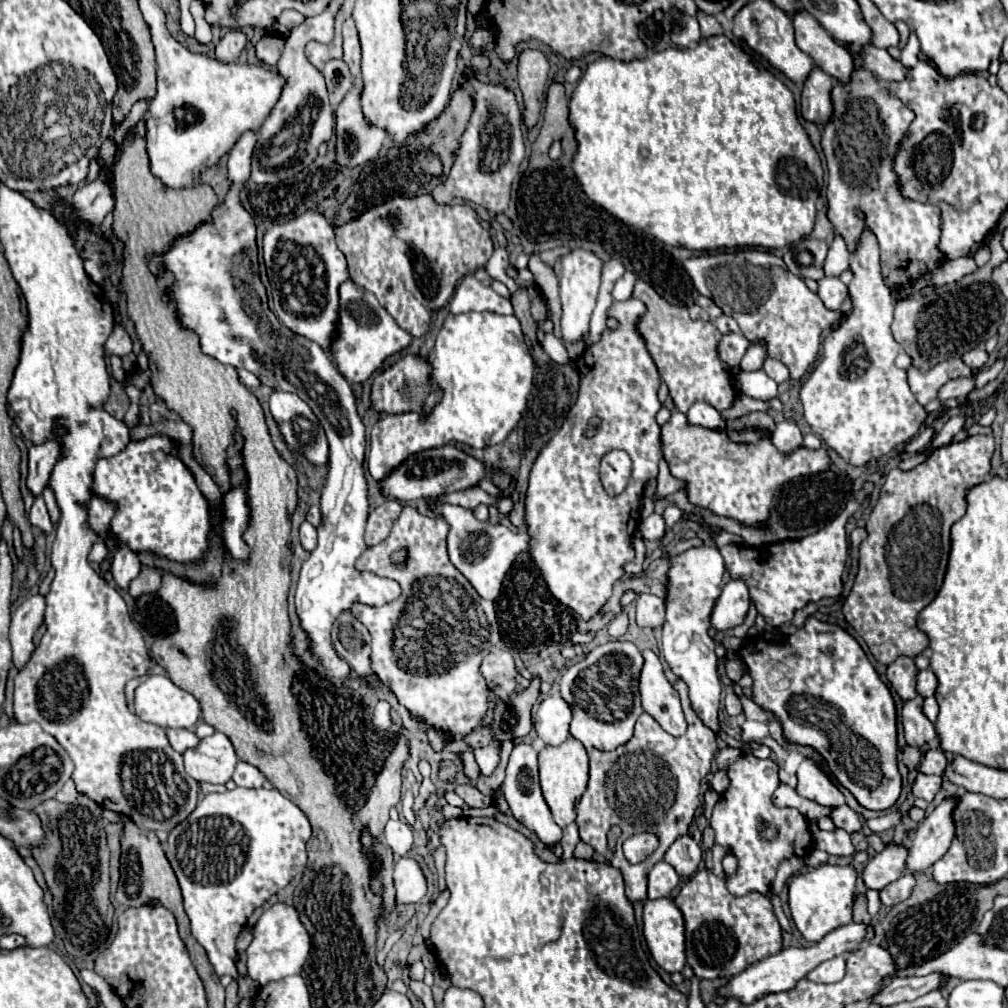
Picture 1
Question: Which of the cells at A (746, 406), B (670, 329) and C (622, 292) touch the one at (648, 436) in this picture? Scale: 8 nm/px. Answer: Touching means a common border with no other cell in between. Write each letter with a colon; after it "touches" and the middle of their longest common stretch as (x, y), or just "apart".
A: apart
B: touches (643, 338)
C: touches (622, 300)

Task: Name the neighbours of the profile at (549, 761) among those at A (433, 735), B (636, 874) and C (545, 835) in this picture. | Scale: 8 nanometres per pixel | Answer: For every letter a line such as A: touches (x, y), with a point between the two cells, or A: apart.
A: apart
B: touches (586, 786)
C: touches (543, 794)

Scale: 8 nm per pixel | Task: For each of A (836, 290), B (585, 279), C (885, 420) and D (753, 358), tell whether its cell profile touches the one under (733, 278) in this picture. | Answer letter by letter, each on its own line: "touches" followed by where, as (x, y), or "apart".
A: touches (825, 305)
B: apart
C: touches (821, 347)
D: touches (763, 345)

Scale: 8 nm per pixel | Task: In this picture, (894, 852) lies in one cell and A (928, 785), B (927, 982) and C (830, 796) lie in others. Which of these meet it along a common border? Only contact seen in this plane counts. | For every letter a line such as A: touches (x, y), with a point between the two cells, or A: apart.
A: apart
B: apart
C: apart

